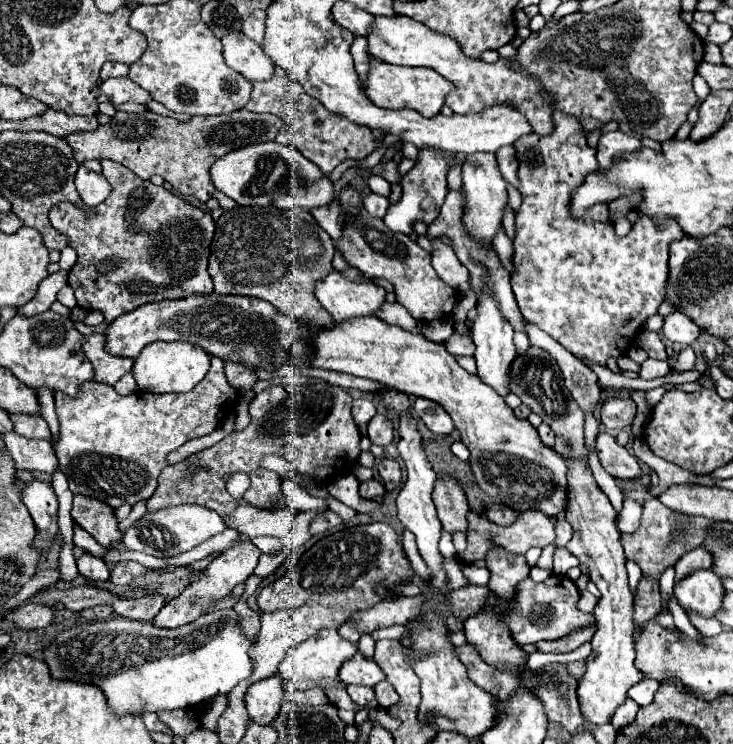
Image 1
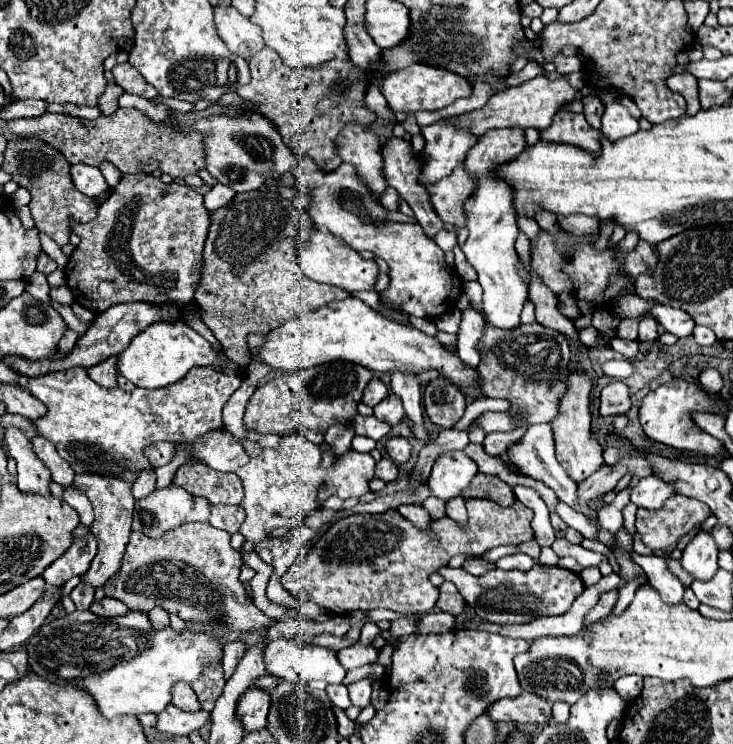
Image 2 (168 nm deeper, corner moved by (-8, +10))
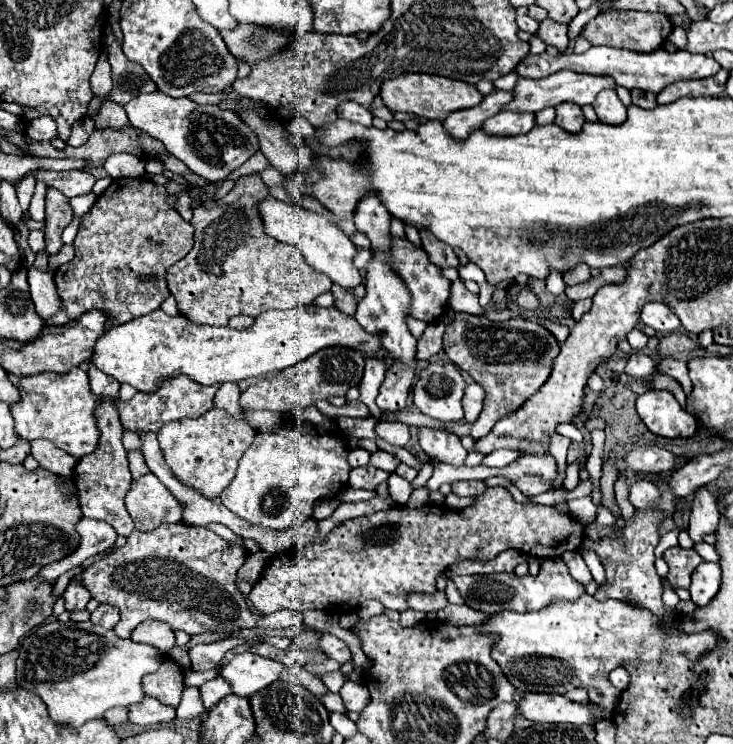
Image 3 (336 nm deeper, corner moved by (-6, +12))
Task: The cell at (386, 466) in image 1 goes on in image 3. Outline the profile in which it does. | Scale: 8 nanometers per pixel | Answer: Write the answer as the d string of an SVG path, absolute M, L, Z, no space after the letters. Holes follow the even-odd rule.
M379 422L375 432L379 438L393 446L405 446L409 442L409 426L401 422Z

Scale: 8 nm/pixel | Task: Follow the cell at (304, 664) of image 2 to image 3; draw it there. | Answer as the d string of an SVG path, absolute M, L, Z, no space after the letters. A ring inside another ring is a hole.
M243 652L233 656L233 660L223 666L221 676L233 686L233 694L251 696L271 682L279 680L283 670L285 666L277 660L253 652Z

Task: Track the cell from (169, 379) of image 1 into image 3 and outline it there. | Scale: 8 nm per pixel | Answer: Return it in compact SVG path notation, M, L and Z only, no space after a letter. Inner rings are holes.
M335 306L269 310L257 316L255 324L245 330L233 330L229 326L197 326L185 316L167 316L163 310L155 310L107 330L105 336L97 340L91 362L119 382L127 382L141 392L155 392L165 378L179 374L187 374L195 382L209 386L279 372L331 346L357 350L365 358L379 356L383 350L379 336L363 332L355 316L349 316Z

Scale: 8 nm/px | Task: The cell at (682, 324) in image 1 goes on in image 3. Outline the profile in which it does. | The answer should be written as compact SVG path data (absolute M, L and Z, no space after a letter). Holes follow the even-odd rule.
M649 302L643 306L641 322L645 326L651 326L657 332L663 332L663 334L681 330L681 322L673 314L673 310L667 308L667 304L659 304L659 302Z

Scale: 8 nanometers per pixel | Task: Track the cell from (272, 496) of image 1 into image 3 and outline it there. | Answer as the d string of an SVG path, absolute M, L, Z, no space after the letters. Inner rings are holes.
M286 420L275 432L257 432L253 444L239 460L239 468L219 500L233 514L253 526L285 530L311 518L313 506L321 498L343 492L349 484L349 452L341 446L335 430L323 430L311 422Z

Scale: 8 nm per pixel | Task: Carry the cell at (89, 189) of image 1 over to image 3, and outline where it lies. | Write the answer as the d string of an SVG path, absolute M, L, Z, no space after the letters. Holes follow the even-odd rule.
M37 170L33 176L35 176L35 180L41 180L45 184L61 190L67 198L89 194L95 184L95 176L91 176L87 170L67 170L67 172Z

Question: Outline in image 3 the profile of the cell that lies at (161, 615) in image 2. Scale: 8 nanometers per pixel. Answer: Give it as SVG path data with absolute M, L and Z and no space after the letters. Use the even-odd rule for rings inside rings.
M145 620L143 624L139 624L131 632L131 638L135 642L153 644L153 646L165 650L165 652L175 646L175 638L173 638L173 632L171 632L169 624L163 624L161 620Z

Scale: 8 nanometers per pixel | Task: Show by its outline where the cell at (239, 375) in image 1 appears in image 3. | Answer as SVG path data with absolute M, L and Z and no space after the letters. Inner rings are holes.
M249 174L241 176L235 188L225 198L201 204L199 208L193 210L191 224L195 226L195 244L183 260L179 260L175 266L167 270L167 282L177 300L179 310L195 324L227 326L229 320L239 314L257 318L267 310L308 306L315 302L317 296L331 290L331 280L327 280L327 276L323 274L317 274L303 260L299 248L271 240L271 236L263 232L263 218L259 216L259 200L265 200L269 196L271 196L269 188L263 184L263 180L257 174Z

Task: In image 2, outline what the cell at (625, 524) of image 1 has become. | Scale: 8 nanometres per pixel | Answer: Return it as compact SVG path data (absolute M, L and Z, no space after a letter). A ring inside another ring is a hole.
M647 476L641 478L633 488L631 488L631 502L637 506L645 506L649 510L657 510L665 504L667 498L675 496L675 488L667 482L663 482L657 476Z

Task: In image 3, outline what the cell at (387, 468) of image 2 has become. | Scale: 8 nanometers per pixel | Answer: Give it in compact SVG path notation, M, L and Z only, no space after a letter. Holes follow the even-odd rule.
M377 450L377 452L371 454L371 464L373 464L375 468L385 470L385 472L391 474L391 472L395 472L395 468L399 466L399 460L397 460L393 454L389 454L389 452Z

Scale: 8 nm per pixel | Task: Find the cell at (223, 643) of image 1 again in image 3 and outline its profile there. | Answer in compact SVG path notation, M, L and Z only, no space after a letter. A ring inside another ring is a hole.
M47 622L33 628L19 644L17 658L17 684L21 688L33 690L47 704L49 716L57 724L69 724L73 728L83 726L89 720L101 718L113 706L131 706L143 702L143 676L157 672L161 662L167 658L167 652L151 648L151 644L139 644L131 638L119 638L113 630L103 630L97 624L89 622Z

